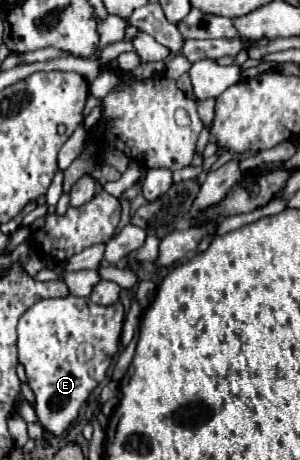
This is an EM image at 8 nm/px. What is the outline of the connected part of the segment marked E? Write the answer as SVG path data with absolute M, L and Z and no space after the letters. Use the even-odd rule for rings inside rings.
M87 297L41 299L23 313L17 325L19 361L25 367L27 385L35 393L37 425L59 437L79 417L89 393L107 377L113 355L119 351L123 305L95 305Z

